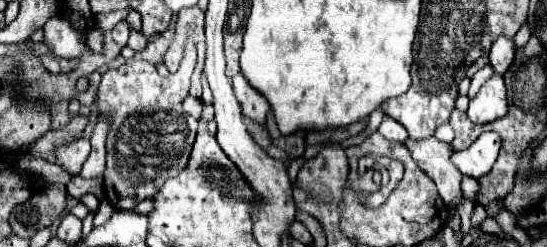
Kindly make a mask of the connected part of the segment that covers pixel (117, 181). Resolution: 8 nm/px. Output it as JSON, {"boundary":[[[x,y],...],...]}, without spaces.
{"boundary":[[[187,56],[179,66],[179,70],[169,78],[161,78],[157,68],[143,60],[127,60],[123,66],[107,70],[101,78],[97,90],[97,114],[111,114],[111,128],[105,144],[107,148],[105,194],[107,200],[119,210],[133,208],[145,198],[155,196],[155,192],[159,192],[159,188],[165,184],[167,178],[177,176],[187,166],[197,130],[197,120],[181,110],[181,102],[189,94],[189,84],[193,74],[193,58],[191,60],[189,58],[191,56]]]}

